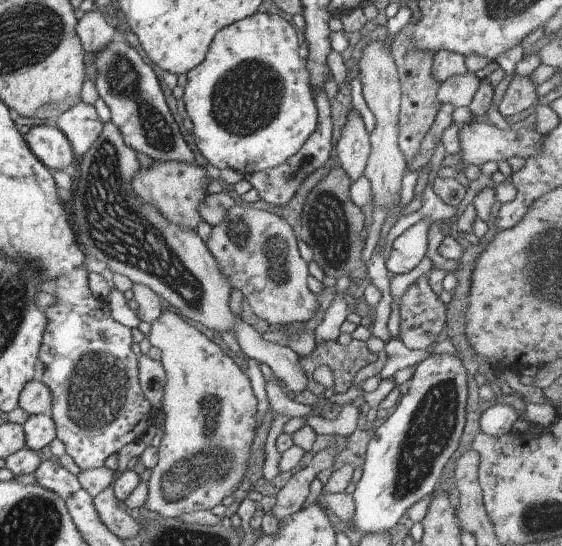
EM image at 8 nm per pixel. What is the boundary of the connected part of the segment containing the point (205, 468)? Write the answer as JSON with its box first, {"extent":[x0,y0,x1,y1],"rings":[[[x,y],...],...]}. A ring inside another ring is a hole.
{"extent":[143,307,255,518],"rings":[[[161,307],[161,314],[150,322],[149,327],[147,340],[150,346],[159,349],[159,361],[165,371],[159,409],[164,414],[164,420],[163,433],[157,446],[158,459],[147,481],[147,498],[143,507],[163,518],[187,516],[195,510],[211,510],[241,483],[255,432],[255,396],[249,379],[235,362],[217,344],[187,324],[179,314]]]}

